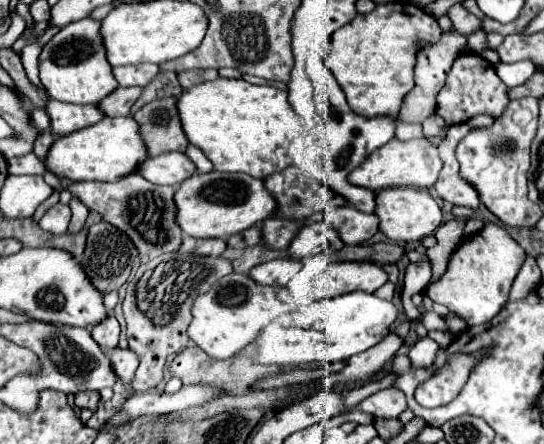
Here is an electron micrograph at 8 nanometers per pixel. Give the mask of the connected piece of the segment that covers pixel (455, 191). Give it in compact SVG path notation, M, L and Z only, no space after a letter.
M469 125L451 127L447 131L445 141L439 145L439 157L443 161L443 169L439 173L439 179L435 183L435 191L441 199L453 203L453 205L465 205L465 207L479 207L479 193L477 189L465 181L459 175L459 163L455 159L455 143L461 141L469 133Z

